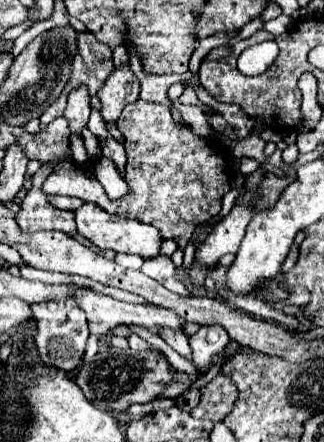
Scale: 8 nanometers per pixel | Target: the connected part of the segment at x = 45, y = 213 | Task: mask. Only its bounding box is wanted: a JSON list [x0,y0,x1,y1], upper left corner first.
[16,162,116,258]

